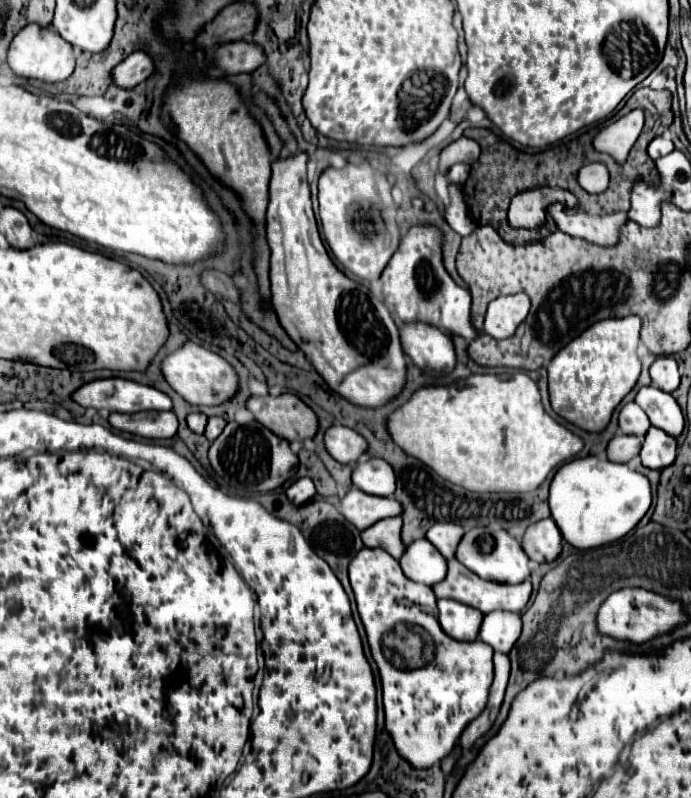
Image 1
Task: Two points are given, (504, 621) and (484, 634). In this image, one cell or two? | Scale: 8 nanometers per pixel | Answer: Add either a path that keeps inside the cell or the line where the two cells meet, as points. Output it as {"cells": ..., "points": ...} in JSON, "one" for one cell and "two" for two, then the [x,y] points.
{"cells":"one","points":[[494,627]]}

